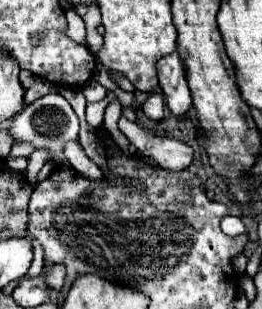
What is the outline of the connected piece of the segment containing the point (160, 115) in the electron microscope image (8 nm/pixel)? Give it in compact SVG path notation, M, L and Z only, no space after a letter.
M151 93L142 105L144 114L152 120L164 119L165 100L162 93Z

